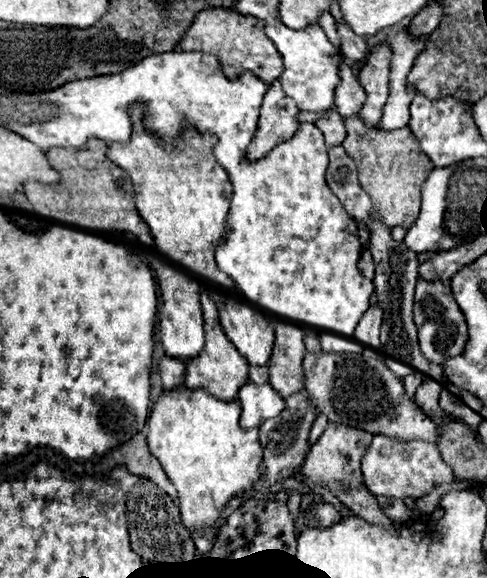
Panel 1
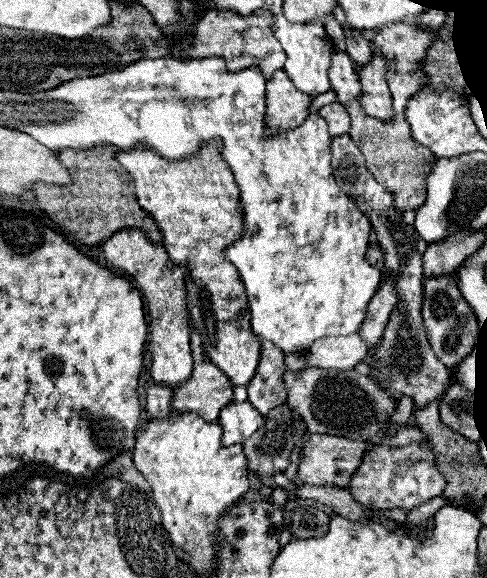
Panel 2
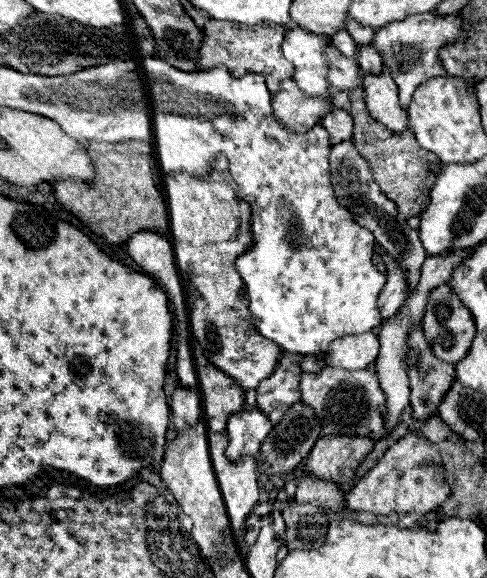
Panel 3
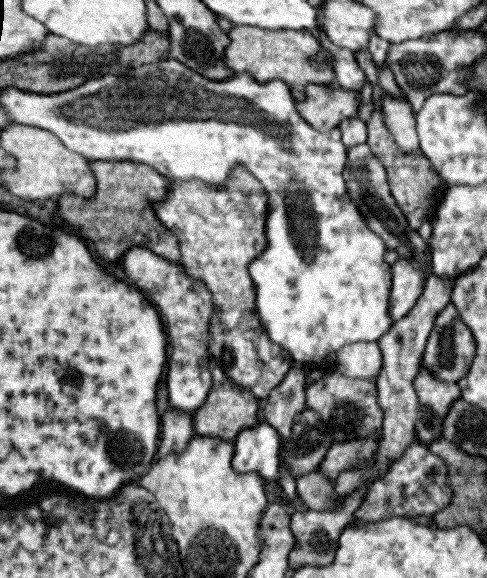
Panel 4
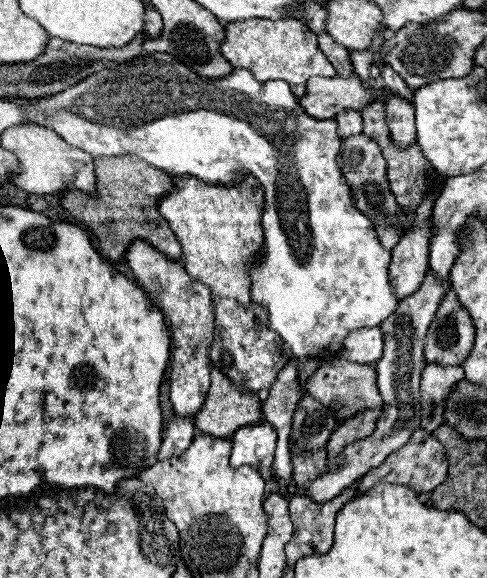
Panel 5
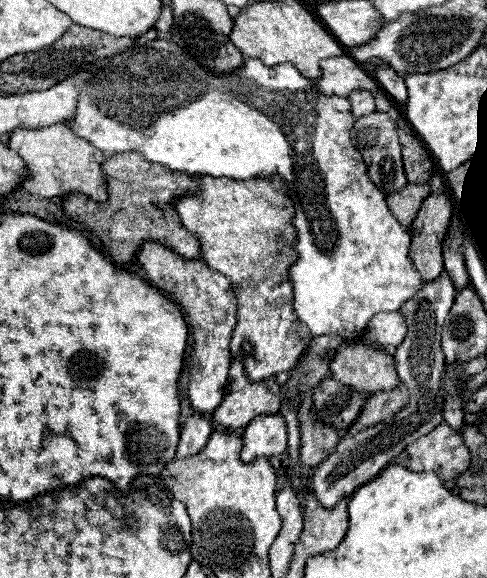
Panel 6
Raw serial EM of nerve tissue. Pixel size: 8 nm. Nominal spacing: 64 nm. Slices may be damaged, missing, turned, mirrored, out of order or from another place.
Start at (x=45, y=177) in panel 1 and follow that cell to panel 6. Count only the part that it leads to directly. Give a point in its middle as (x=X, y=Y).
(x=59, y=165)

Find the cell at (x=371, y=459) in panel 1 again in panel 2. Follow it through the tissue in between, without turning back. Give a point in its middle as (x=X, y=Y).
(x=402, y=477)

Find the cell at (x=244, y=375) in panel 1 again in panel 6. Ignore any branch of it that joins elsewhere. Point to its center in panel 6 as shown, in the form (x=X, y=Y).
(x=244, y=402)

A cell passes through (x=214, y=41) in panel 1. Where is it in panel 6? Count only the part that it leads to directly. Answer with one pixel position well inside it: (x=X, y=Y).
(x=282, y=34)

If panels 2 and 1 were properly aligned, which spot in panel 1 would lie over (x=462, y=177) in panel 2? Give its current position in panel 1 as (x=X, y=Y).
(x=457, y=191)

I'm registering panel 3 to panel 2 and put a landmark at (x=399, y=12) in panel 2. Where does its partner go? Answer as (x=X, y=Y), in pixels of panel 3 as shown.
(x=408, y=8)

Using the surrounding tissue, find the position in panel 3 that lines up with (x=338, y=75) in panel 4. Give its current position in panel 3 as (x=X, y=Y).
(x=320, y=65)

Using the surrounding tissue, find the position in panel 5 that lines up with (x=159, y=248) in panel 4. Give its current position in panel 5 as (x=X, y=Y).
(x=157, y=237)

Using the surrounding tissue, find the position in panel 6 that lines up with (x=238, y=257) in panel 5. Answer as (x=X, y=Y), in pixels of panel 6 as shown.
(x=258, y=241)

